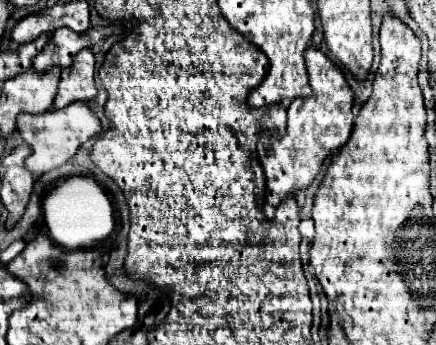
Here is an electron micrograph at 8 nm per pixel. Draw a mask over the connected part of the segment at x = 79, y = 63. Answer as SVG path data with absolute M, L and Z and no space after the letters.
M83 48L73 58L73 68L65 68L61 72L59 92L53 108L65 108L77 100L91 100L97 96L95 88L95 56L91 48Z

